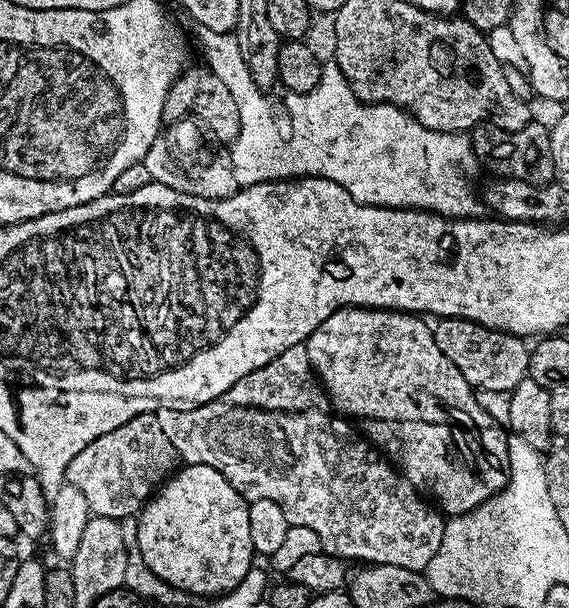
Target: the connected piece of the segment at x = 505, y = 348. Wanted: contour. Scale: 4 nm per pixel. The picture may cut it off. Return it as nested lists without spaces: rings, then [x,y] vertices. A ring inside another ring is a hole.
[[[439,319],[434,324],[433,330],[437,349],[441,349],[441,353],[445,353],[445,357],[449,357],[449,361],[453,361],[453,365],[457,365],[457,369],[461,369],[461,377],[465,377],[465,381],[469,381],[472,389],[511,392],[521,380],[528,378],[527,366],[531,353],[528,344],[523,344],[526,342],[520,336],[511,335],[508,331],[494,331],[468,319]]]

